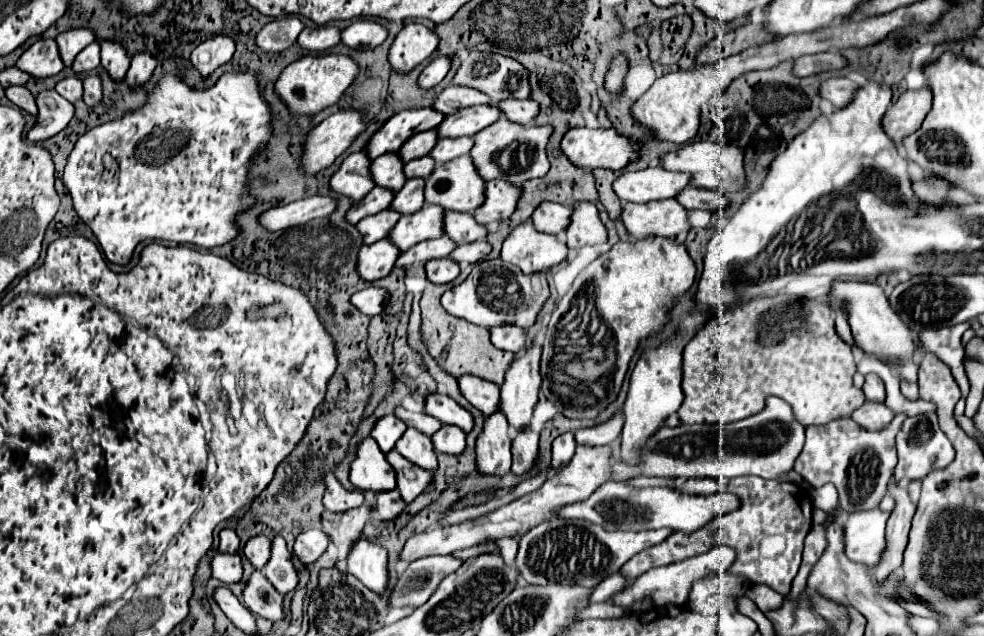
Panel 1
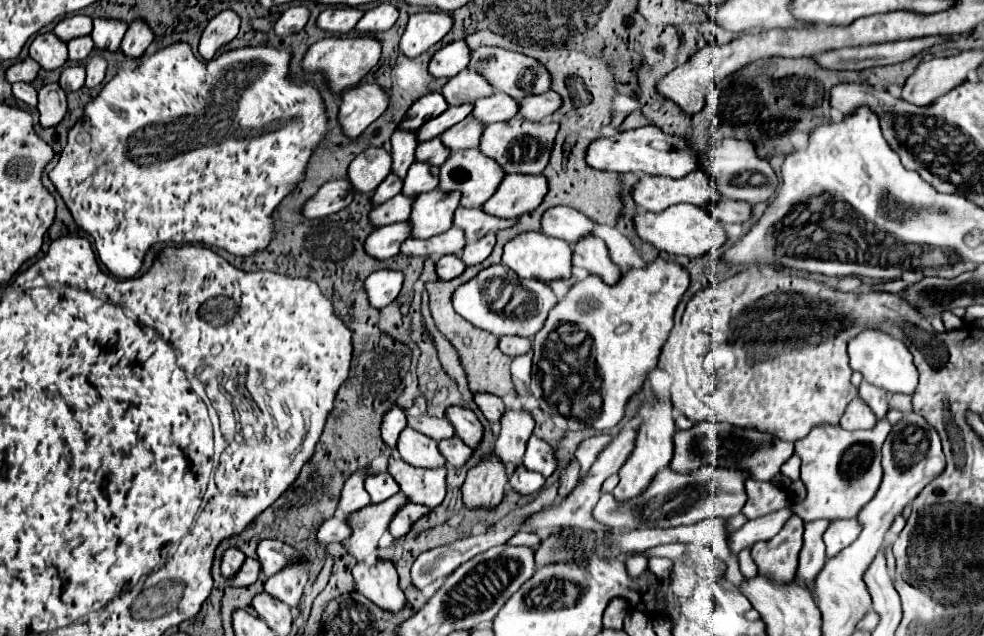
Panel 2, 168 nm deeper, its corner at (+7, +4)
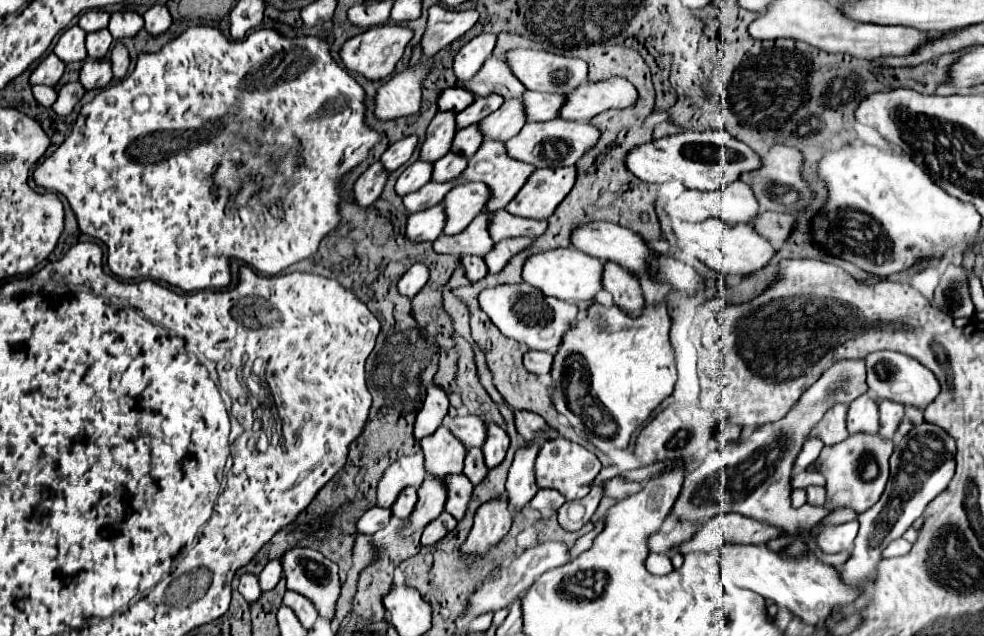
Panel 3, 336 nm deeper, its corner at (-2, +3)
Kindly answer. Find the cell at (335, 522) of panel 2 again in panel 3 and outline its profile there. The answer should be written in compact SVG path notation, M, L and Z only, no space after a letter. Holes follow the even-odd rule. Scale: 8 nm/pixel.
M373 507L373 509L369 509L359 521L357 521L357 533L361 533L361 535L373 535L375 531L379 531L379 529L383 529L387 523L389 523L389 517L391 517L391 513L389 513L389 509L381 509L381 507Z

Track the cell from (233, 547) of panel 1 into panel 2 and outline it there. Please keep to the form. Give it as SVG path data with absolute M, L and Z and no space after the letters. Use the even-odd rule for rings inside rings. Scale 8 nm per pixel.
M228 548L222 556L222 574L226 580L230 580L232 576L236 576L236 572L240 570L240 564L244 564L244 554L236 548Z

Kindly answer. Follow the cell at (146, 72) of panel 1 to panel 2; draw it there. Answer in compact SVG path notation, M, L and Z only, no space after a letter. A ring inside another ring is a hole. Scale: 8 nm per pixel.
M134 20L130 24L120 48L124 50L124 54L140 58L152 40L154 40L154 32L150 30L150 26L144 20Z

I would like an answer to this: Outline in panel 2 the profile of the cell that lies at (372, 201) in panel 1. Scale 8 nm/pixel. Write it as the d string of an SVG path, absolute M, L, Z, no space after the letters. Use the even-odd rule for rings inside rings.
M390 172L390 174L388 174L388 178L384 178L384 182L376 188L374 198L372 198L372 204L374 204L374 206L378 206L378 204L382 204L382 202L386 202L386 200L394 198L396 194L400 194L400 192L402 192L402 184L404 184L404 180Z

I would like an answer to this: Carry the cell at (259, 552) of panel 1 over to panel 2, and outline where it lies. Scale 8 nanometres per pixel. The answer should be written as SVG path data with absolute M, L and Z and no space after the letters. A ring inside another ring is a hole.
M262 540L258 544L258 560L266 576L274 576L280 568L286 568L292 562L308 562L308 558L294 546L284 544L282 540Z

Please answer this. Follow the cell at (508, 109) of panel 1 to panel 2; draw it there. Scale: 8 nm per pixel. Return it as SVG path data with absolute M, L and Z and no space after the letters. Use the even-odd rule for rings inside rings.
M546 92L546 94L540 94L540 96L526 96L526 98L522 98L520 100L520 114L526 120L540 122L540 120L552 116L560 106L562 106L560 94Z

